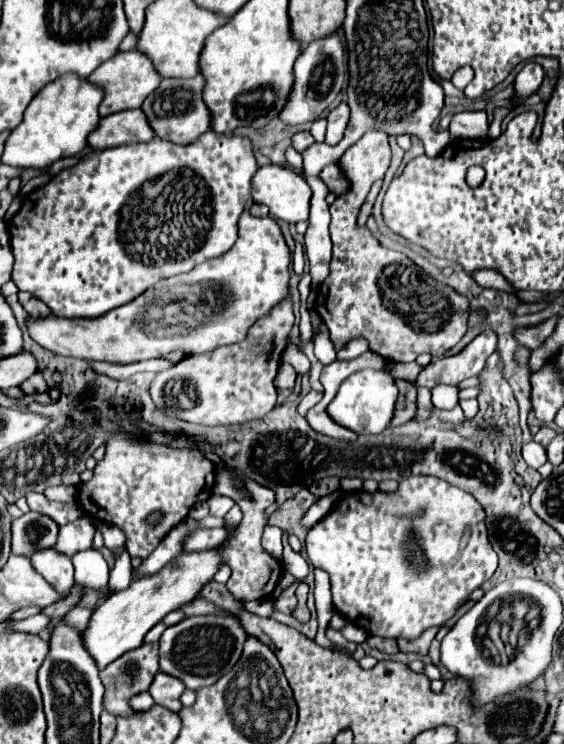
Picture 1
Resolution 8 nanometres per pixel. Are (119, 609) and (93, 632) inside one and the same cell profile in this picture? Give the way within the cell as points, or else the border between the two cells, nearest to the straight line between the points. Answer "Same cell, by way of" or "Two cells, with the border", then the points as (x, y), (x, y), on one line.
Same cell, by way of (105, 618)

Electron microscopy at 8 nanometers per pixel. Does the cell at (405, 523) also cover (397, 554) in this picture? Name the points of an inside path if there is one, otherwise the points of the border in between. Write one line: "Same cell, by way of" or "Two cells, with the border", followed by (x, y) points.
Same cell, by way of (399, 538)

